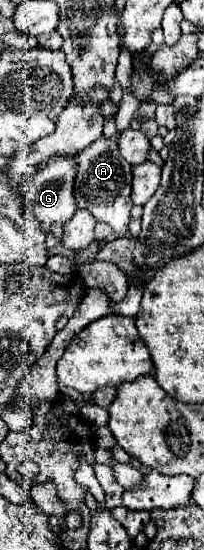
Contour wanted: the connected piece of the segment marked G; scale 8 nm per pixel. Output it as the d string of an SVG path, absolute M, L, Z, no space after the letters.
M56 158L44 164L32 180L28 180L22 188L22 206L26 212L30 212L38 222L40 230L44 234L50 232L52 224L64 226L76 212L76 200L74 200L74 174L76 164L72 158Z

